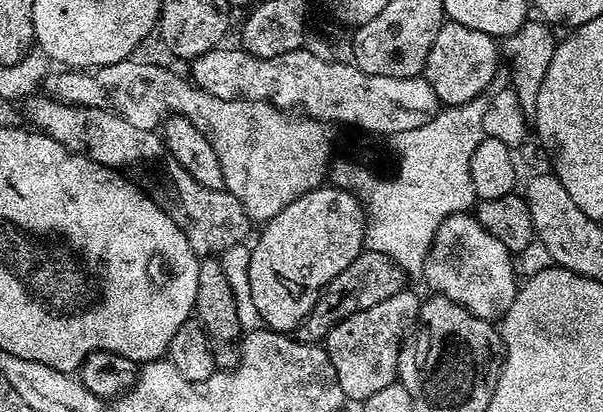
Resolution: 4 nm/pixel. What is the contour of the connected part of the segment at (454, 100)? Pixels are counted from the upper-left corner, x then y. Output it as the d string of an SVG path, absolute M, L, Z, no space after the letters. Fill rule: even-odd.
M446 22L430 46L422 75L430 82L441 105L465 104L489 91L487 88L496 76L496 52L498 56L497 41L490 34Z

